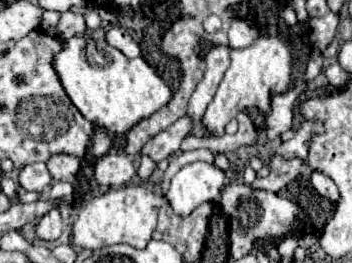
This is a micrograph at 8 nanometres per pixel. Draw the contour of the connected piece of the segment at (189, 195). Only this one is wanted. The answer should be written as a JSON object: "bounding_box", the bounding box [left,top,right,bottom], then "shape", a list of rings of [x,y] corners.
{"bounding_box":[165,161,225,215],"shape":[[[203,161],[191,163],[181,167],[171,179],[165,199],[177,215],[191,215],[191,211],[201,203],[213,203],[225,183],[225,171],[217,165]]]}

